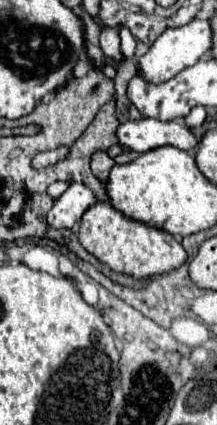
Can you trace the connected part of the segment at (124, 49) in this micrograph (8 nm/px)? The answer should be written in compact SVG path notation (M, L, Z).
M122 28L120 30L120 52L126 56L126 58L132 58L134 56L134 50L136 50L136 38L128 32L128 28Z

